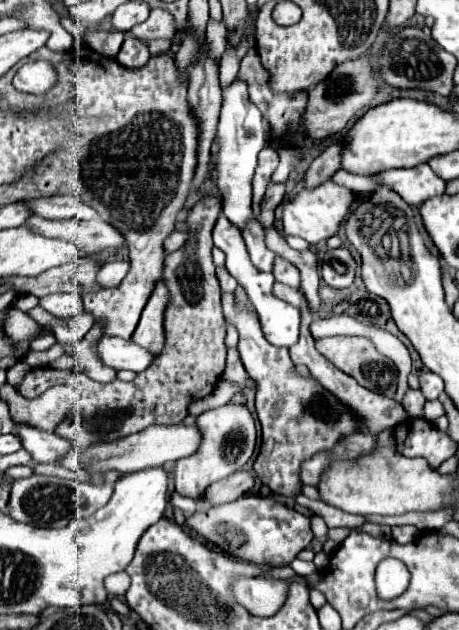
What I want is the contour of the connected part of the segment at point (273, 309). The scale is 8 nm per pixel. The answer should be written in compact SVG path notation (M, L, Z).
M220 215L216 225L214 225L214 245L224 251L228 273L238 281L240 287L244 287L250 303L254 305L254 309L256 309L256 313L260 317L260 325L262 325L262 331L264 331L266 339L272 345L282 345L282 347L294 345L298 341L298 335L300 335L300 311L294 305L284 303L282 299L278 299L272 293L274 275L272 273L262 273L250 263L250 257L248 257L248 251L246 251L246 243L242 239L240 229L234 227L234 223L230 223L224 215Z

